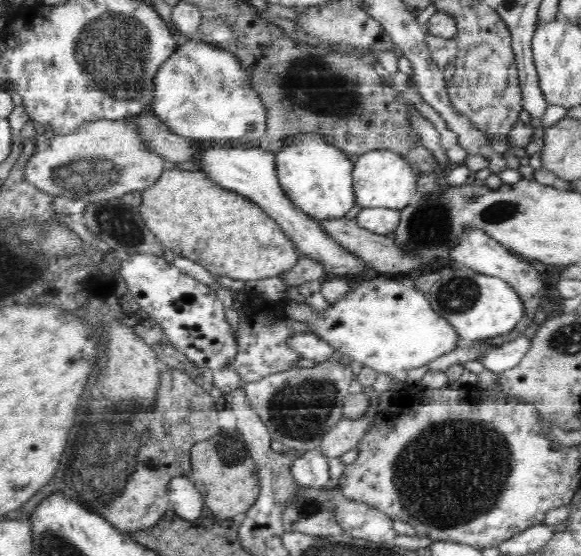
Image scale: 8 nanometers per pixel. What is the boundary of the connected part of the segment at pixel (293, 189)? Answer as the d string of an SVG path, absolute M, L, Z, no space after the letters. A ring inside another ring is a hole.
M299 134L297 138L299 142L289 142L285 148L274 153L277 159L278 181L282 189L295 206L316 221L342 219L356 204L352 178L354 161L342 150L327 144L327 140L315 138L315 134L307 134L307 138L301 138Z

